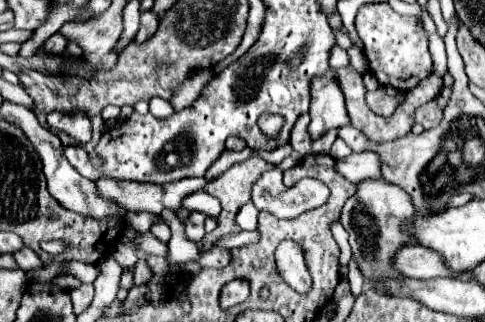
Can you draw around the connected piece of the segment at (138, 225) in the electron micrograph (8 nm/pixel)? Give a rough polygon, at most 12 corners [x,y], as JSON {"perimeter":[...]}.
{"perimeter":[[128,212],[128,226],[136,232],[148,232],[158,220],[154,214]]}

